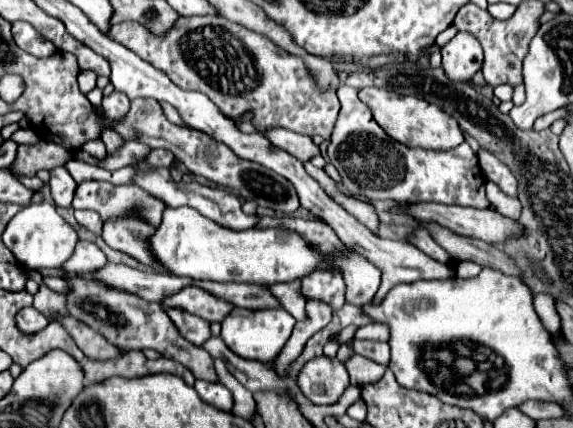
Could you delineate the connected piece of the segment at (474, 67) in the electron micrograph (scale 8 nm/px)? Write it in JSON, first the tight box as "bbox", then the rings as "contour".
{"bbox":[443,33,483,81],"contour":[[[457,33],[443,49],[443,71],[453,81],[471,81],[483,65],[483,49],[473,35]]]}

